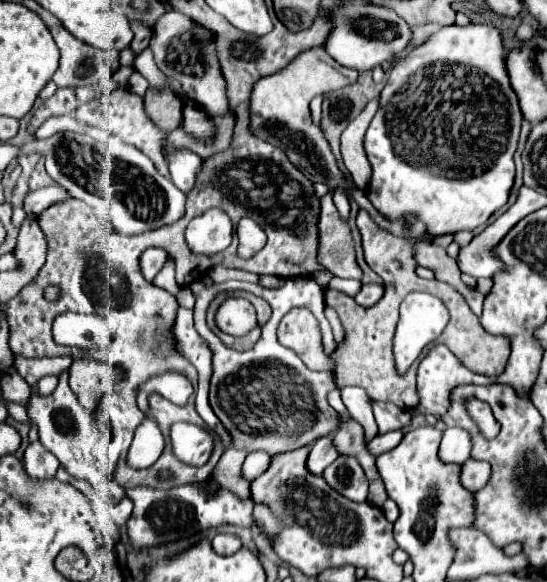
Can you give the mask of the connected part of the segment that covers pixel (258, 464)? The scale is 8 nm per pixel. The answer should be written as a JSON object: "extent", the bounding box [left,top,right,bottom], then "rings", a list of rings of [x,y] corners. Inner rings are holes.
{"extent":[243,451,271,481],"rings":[[[265,451],[249,453],[245,463],[243,463],[243,477],[247,481],[253,481],[257,475],[261,475],[269,467],[269,461],[271,461],[271,455]]]}

